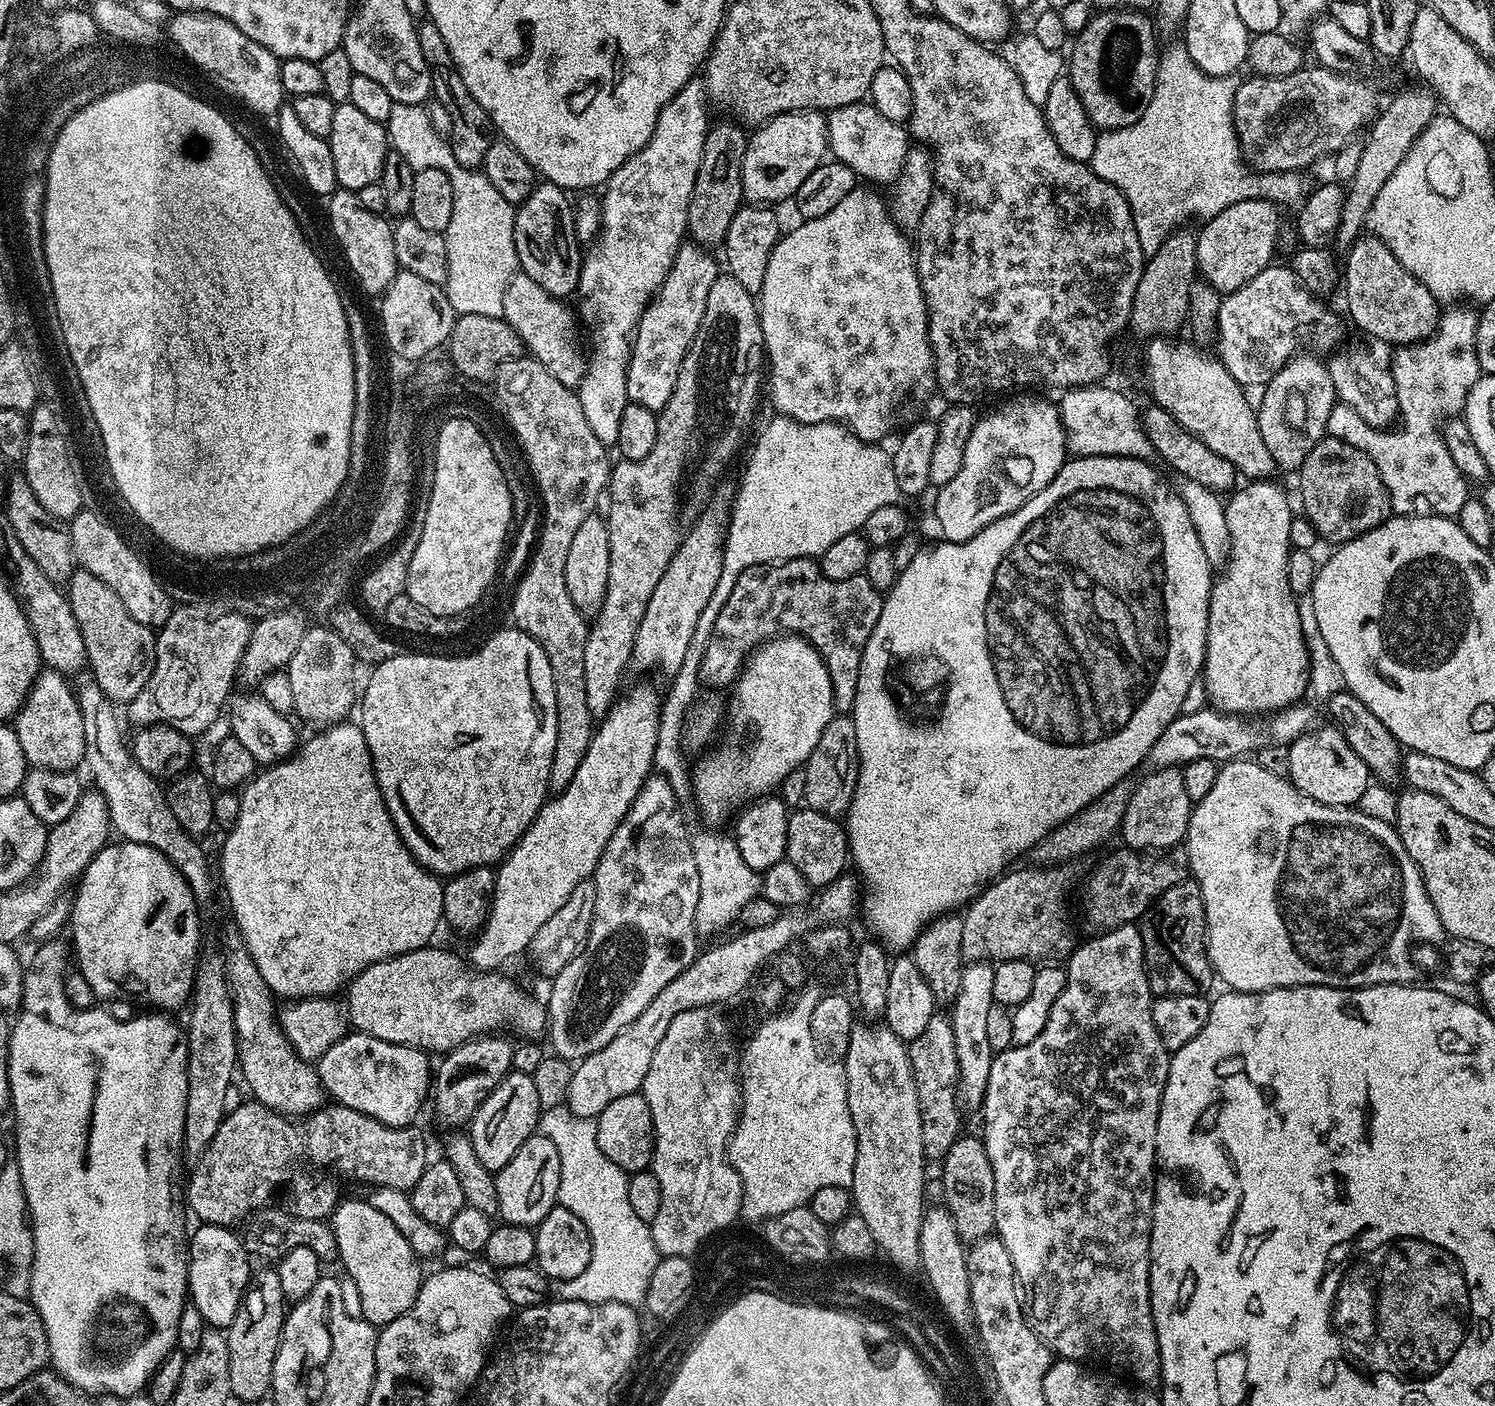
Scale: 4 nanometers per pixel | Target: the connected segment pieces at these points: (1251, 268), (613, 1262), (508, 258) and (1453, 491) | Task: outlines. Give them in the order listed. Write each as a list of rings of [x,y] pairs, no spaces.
[[[1272,201],[1234,202],[1199,229],[1196,238],[1196,266],[1199,275],[1215,292],[1227,294],[1246,286],[1250,278],[1258,278],[1273,263],[1276,239],[1280,236],[1281,209]]]
[[[567,1106],[547,1109],[541,1115],[538,1125],[539,1131],[558,1146],[558,1158],[560,1159],[560,1185],[558,1186],[558,1200],[561,1205],[570,1206],[582,1222],[586,1222],[586,1230],[592,1239],[592,1253],[590,1254],[590,1266],[578,1274],[578,1278],[570,1278],[559,1285],[559,1295],[565,1300],[577,1300],[587,1304],[605,1304],[636,1300],[644,1292],[649,1272],[655,1261],[654,1238],[650,1225],[642,1222],[638,1214],[630,1207],[630,1201],[626,1194],[629,1173],[624,1172],[602,1150],[598,1150],[598,1138],[596,1137],[595,1119],[586,1116],[576,1116]]]
[[[505,202],[504,206],[488,206],[488,222],[454,226],[454,218],[450,218],[450,226],[446,226],[442,233],[450,234],[443,236],[448,267],[446,291],[450,306],[459,315],[503,317],[502,294],[506,294],[506,286],[518,272],[514,242],[515,217],[516,208],[510,202]]]
[[[1401,399],[1398,426],[1389,430],[1375,428],[1362,422],[1362,418],[1358,418],[1358,414],[1354,414],[1354,410],[1350,410],[1350,406],[1337,402],[1334,410],[1330,410],[1327,435],[1333,440],[1341,440],[1358,450],[1362,450],[1372,459],[1374,466],[1378,466],[1378,474],[1390,494],[1392,511],[1395,515],[1456,518],[1460,515],[1462,504],[1470,498],[1470,492],[1468,492],[1470,484],[1464,479],[1458,466],[1454,466],[1454,458],[1450,456],[1450,450],[1446,446],[1438,420],[1436,424],[1436,415],[1439,412],[1440,404],[1436,400]]]

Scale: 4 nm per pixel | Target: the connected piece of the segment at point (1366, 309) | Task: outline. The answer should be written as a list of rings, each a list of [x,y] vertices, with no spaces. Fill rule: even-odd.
[[[1361,235],[1348,249],[1346,259],[1348,261],[1342,264],[1342,292],[1344,288],[1348,295],[1348,312],[1362,331],[1391,346],[1419,344],[1435,332],[1442,315],[1441,305],[1379,238]]]

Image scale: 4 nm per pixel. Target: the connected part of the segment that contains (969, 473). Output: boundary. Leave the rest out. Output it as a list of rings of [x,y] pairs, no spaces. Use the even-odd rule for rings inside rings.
[[[1024,396],[1021,400],[1016,400],[1013,404],[1004,404],[997,412],[992,412],[989,416],[981,415],[976,421],[974,430],[970,434],[970,442],[966,442],[966,454],[962,460],[962,470],[958,470],[958,474],[954,474],[954,478],[950,478],[950,482],[939,485],[936,496],[936,520],[940,523],[940,532],[945,541],[949,544],[961,544],[970,538],[974,538],[976,534],[981,532],[986,526],[990,526],[994,522],[998,522],[1003,516],[1008,516],[1014,510],[1018,510],[1030,499],[1034,494],[1038,494],[1052,479],[1058,474],[1058,470],[1066,462],[1069,455],[1068,443],[1066,442],[1066,433],[1064,432],[1064,424],[1060,420],[1060,409],[1055,403],[1052,404],[1048,400],[1043,400],[1040,396]]]

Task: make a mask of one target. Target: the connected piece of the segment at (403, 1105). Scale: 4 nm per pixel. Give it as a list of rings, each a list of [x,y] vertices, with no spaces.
[[[349,1031],[314,1067],[325,1091],[338,1104],[358,1110],[370,1118],[378,1118],[386,1126],[406,1128],[420,1112],[424,1099],[429,1099],[430,1085],[434,1080],[433,1065],[428,1065],[429,1053],[423,1048],[386,1042],[374,1038],[369,1032]]]

